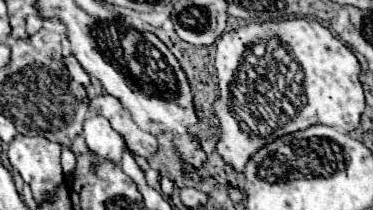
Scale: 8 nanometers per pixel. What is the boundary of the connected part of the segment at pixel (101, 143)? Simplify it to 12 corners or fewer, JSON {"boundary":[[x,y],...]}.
{"boundary":[[103,115],[83,123],[89,151],[97,159],[121,163],[123,137]]}

